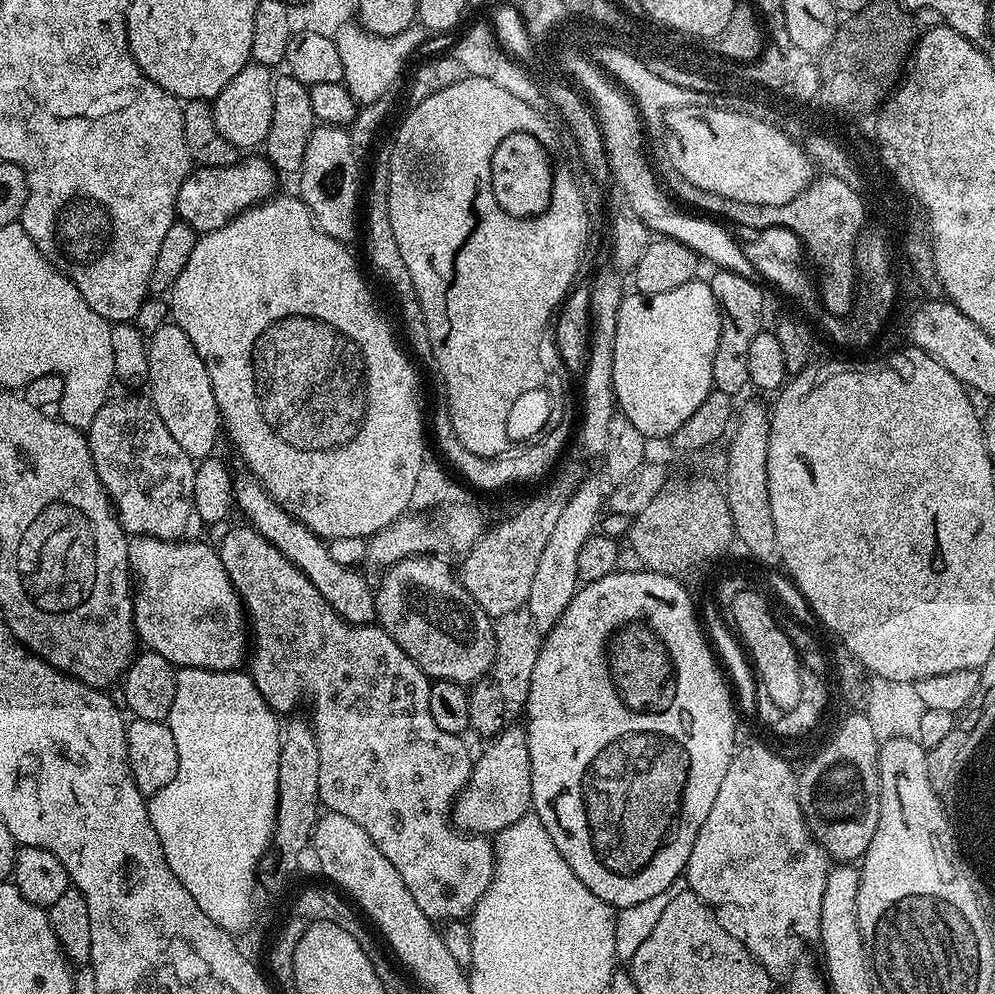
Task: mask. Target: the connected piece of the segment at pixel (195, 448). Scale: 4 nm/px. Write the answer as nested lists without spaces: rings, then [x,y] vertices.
[[[174,322],[162,325],[156,332],[151,333],[148,340],[146,392],[156,407],[158,418],[166,422],[166,430],[170,430],[174,442],[178,442],[178,446],[182,446],[182,450],[186,450],[186,454],[193,461],[204,461],[217,451],[216,439],[222,436],[222,421],[218,406],[214,402],[210,374],[206,374],[206,366],[202,358],[198,358],[194,342],[186,338],[186,330],[182,330]]]

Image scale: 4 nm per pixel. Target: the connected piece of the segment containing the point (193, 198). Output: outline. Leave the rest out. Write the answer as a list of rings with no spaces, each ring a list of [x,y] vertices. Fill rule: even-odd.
[[[256,154],[249,156],[252,156],[249,160],[241,159],[225,168],[197,167],[189,172],[182,182],[182,190],[178,190],[177,217],[190,225],[196,233],[203,234],[226,226],[226,222],[230,222],[238,213],[269,199],[277,191],[278,173],[267,159],[259,155],[256,157]]]

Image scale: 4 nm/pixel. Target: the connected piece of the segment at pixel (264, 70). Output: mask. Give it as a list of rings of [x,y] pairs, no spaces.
[[[250,62],[242,70],[238,70],[238,74],[234,74],[234,78],[230,78],[230,82],[226,82],[226,86],[216,95],[216,99],[211,101],[218,134],[222,134],[222,138],[226,138],[226,142],[230,142],[238,150],[259,149],[270,134],[270,118],[274,118],[274,94],[272,93],[274,72],[271,72],[266,65],[256,63]]]

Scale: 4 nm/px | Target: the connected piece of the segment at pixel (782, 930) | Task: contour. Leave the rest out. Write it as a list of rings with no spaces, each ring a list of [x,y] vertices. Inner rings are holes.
[[[748,744],[739,749],[730,762],[730,770],[726,770],[726,778],[722,778],[722,786],[718,790],[718,798],[714,798],[714,806],[710,806],[710,814],[706,814],[706,822],[702,822],[702,830],[698,830],[698,838],[694,838],[694,850],[690,850],[688,865],[682,873],[687,887],[701,902],[713,909],[733,908],[740,912],[740,924],[744,927],[742,939],[748,952],[768,971],[773,978],[787,977],[793,971],[792,959],[803,950],[807,944],[815,945],[820,938],[820,919],[822,918],[822,896],[826,894],[826,878],[830,867],[829,857],[823,848],[810,834],[804,821],[804,815],[798,802],[798,776],[792,768],[776,752],[771,752],[764,744]]]

